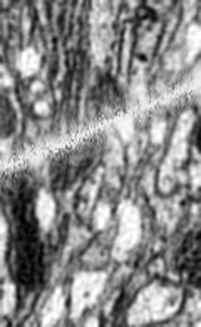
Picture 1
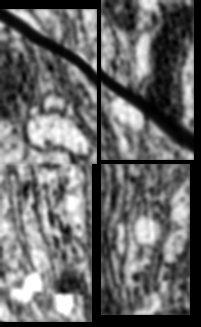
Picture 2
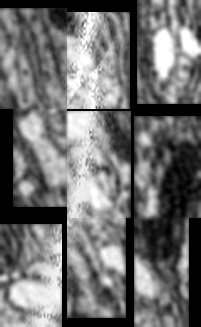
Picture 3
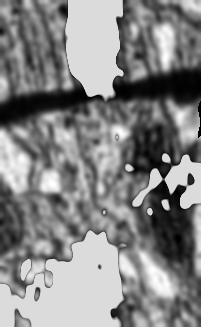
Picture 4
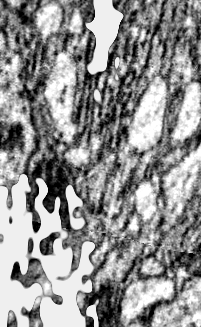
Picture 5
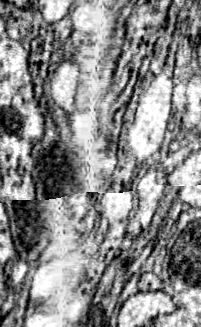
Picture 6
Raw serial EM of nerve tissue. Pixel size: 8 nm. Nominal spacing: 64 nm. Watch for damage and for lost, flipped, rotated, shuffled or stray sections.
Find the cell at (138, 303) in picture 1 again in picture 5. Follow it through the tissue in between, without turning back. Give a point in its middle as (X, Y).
(141, 295)

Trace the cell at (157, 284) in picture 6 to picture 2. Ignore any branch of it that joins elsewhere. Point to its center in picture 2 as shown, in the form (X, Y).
(53, 102)

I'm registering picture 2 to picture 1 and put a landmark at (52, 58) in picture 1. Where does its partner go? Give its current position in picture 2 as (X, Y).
(125, 228)

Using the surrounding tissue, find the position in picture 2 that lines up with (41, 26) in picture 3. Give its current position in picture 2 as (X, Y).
(25, 166)

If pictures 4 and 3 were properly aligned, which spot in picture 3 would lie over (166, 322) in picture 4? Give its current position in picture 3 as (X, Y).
(146, 315)

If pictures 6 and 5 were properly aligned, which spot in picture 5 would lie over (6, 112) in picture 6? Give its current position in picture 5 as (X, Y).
(4, 125)

